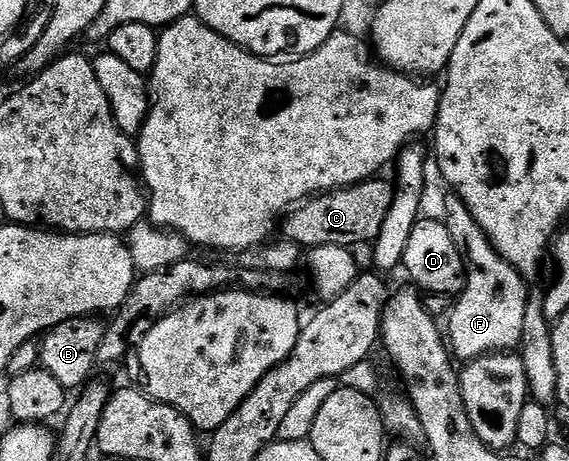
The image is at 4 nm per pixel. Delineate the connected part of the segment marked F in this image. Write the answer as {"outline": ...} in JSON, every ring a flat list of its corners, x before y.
{"outline":[[448,192,444,198,442,221,454,244,464,255,466,267,463,291,455,299,451,313,446,318,446,338,451,353,459,361,461,358,461,363,467,364,483,354,515,351,524,338,526,308,530,301,529,283,492,247,486,232,482,232,466,204,454,192]]}

